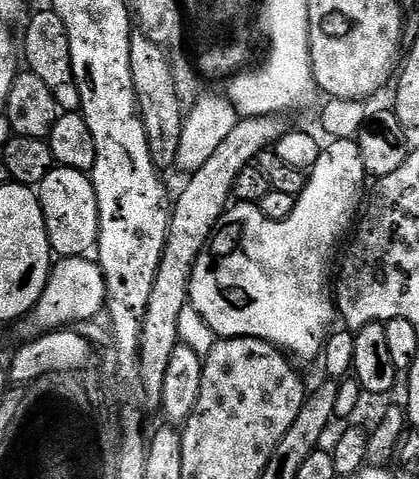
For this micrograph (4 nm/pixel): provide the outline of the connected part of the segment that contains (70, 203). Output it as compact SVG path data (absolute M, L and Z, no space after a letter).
M56 166L46 176L46 180L42 180L38 193L53 255L60 258L82 258L91 255L100 240L98 200L91 177L82 170Z

